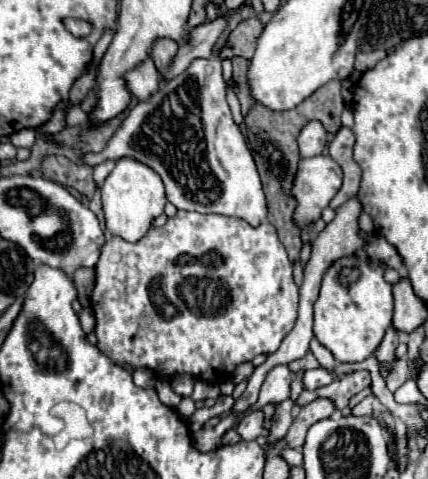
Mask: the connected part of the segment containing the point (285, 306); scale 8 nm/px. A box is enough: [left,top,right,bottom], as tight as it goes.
[91,209,297,383]

